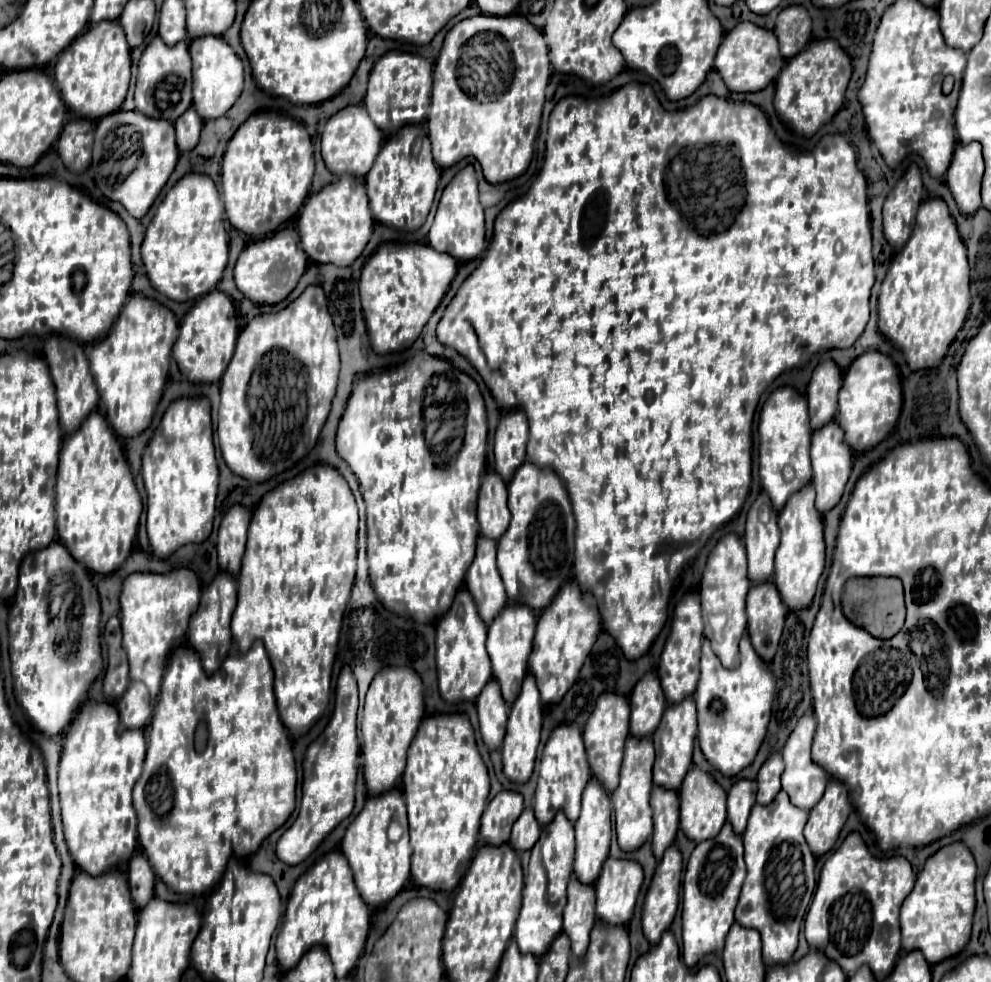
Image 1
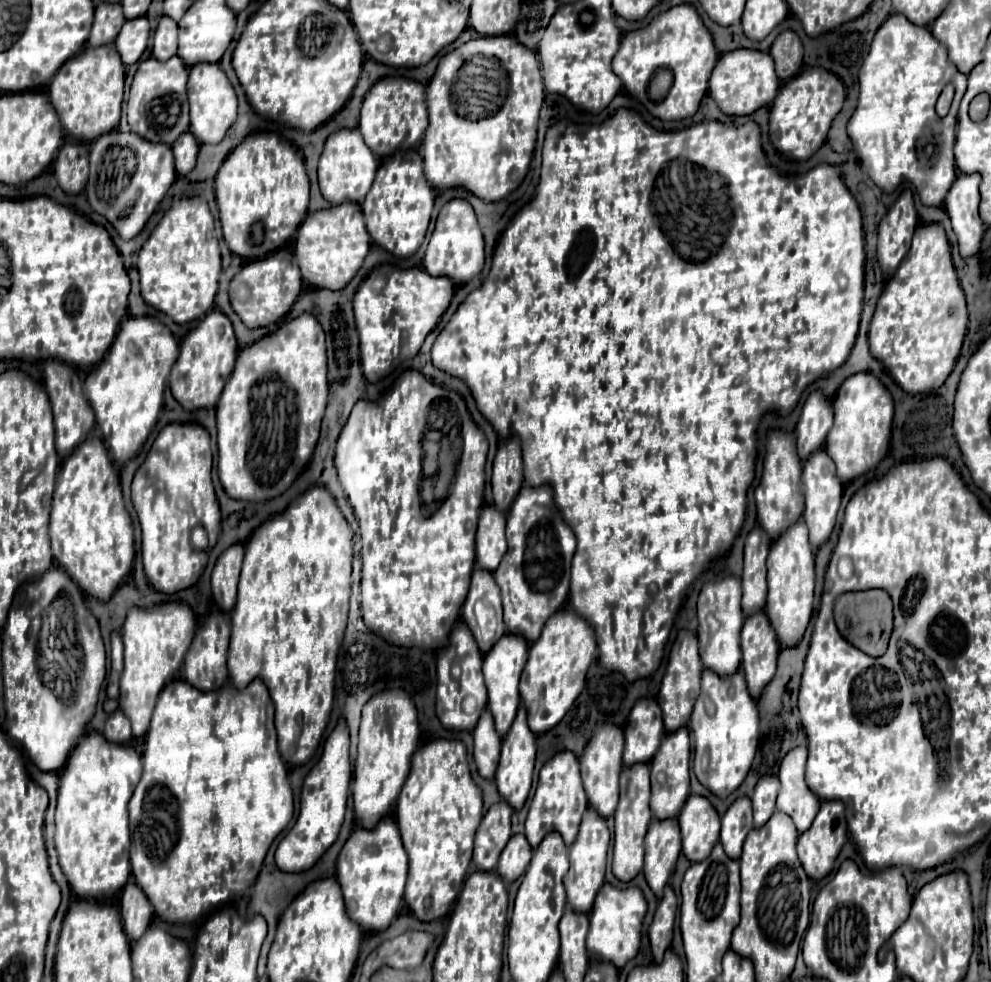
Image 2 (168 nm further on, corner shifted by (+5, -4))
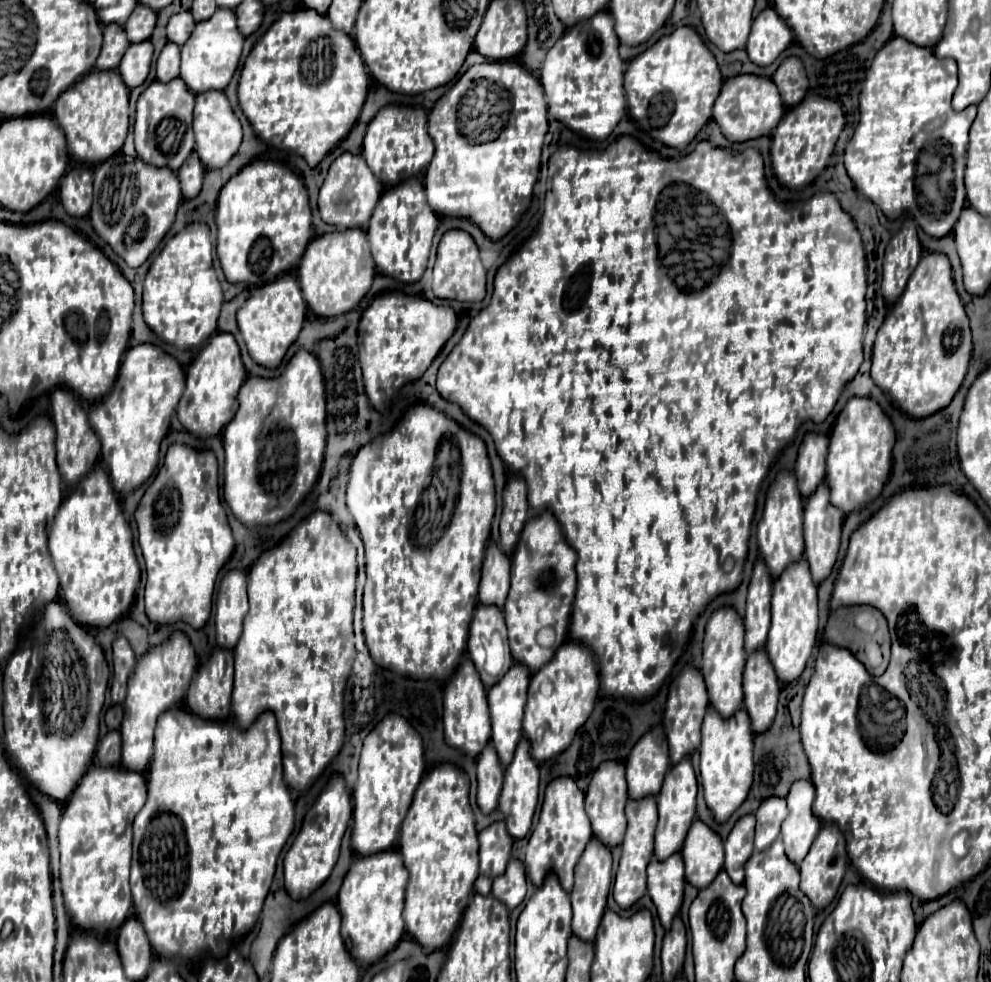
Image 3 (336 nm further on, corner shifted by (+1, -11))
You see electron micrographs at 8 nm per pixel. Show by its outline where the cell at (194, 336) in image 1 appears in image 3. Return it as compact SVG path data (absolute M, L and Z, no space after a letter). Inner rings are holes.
M214 333L186 369L186 389L178 403L178 419L196 437L210 437L224 429L238 409L238 389L246 379L240 347L232 333Z

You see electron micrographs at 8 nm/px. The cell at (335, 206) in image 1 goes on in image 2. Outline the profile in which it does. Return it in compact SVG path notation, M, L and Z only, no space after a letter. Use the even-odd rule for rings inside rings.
M346 202L346 206L336 206L308 214L296 234L294 256L298 260L302 280L306 286L342 290L360 270L364 258L370 250L370 236L366 234L366 224L362 222L362 210L358 204Z

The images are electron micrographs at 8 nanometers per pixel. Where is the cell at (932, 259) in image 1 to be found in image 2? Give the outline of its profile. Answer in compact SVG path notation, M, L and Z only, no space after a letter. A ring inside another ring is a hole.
M938 224L918 226L910 252L902 260L902 266L898 266L896 274L886 282L886 288L878 300L876 312L870 322L870 332L868 332L870 354L886 366L886 370L892 374L892 378L898 382L898 386L904 392L924 394L924 392L940 388L950 376L960 356L966 324L968 324L966 298L962 294L960 282L956 278L956 270L952 266L950 246L948 246L944 228Z

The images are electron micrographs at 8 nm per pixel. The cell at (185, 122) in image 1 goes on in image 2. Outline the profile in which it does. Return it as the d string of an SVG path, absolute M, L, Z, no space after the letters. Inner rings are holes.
M190 132L182 134L182 138L178 138L178 142L174 142L172 152L174 152L178 176L188 176L194 170L196 158L198 158L198 148L200 146Z

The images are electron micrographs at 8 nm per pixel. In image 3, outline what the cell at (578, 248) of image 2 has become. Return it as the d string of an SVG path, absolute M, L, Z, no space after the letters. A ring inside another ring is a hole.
M622 135L604 151L579 150L564 145L552 153L548 161L546 207L538 225L538 233L530 237L520 247L520 251L514 253L498 269L490 305L472 317L464 337L440 365L436 387L444 399L458 403L472 421L484 425L490 431L498 455L506 467L526 479L530 511L534 509L532 513L538 515L544 509L552 509L554 517L566 533L568 543L578 551L578 563L575 566L577 589L570 637L588 645L598 657L602 693L632 699L646 699L656 695L670 669L682 655L692 623L700 611L716 595L732 591L740 585L742 567L748 553L750 525L756 509L756 493L770 469L770 463L774 461L776 453L794 439L802 421L812 419L814 423L820 423L828 417L840 397L842 387L858 373L864 361L864 297L866 257L862 235L856 229L852 217L842 209L836 195L830 191L820 191L802 205L798 215L792 215L792 211L768 189L762 155L754 147L748 147L740 153L730 153L722 147L712 147L710 141L700 141L696 149L682 159L666 159L656 151L646 149L638 139ZM672 181L688 183L702 191L698 199L712 201L718 211L698 211L706 209L700 207L700 201L698 207L688 207L686 201L682 203L682 199L680 203L678 199L674 203L672 199L662 199L664 187ZM726 245L730 247L730 257L728 263L722 265L718 277L714 277L716 271L702 271L702 257L694 255L722 255ZM666 273L698 273L698 291L680 291ZM728 557L732 557L734 565L726 571L724 563Z

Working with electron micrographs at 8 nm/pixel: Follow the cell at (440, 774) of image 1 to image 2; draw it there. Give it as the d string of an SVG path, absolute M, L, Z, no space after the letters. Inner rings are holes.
M460 740L428 742L424 748L418 750L418 754L414 754L414 766L410 770L410 778L406 780L406 786L402 788L396 806L396 824L410 858L404 902L412 910L414 918L418 918L420 922L432 922L444 918L450 912L452 904L456 902L464 886L466 874L470 870L472 842L480 820L482 820L482 796L468 770L466 746Z

